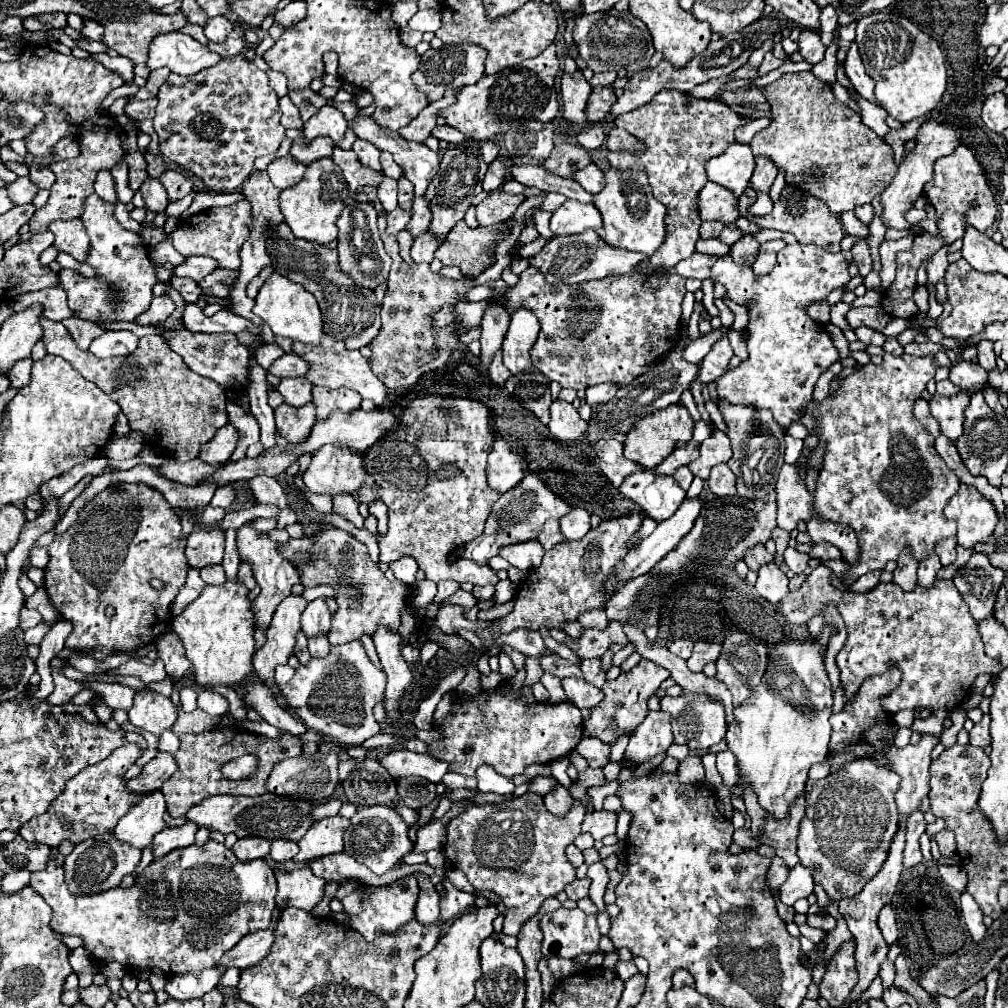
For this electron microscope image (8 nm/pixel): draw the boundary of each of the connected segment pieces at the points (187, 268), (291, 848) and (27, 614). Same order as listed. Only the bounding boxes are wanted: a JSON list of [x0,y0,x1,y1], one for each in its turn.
[[173,256,219,282],[271,840,299,862],[19,608,41,630]]

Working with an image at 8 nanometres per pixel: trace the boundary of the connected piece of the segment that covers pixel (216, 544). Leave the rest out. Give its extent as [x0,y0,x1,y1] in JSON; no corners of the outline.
[185,530,225,570]

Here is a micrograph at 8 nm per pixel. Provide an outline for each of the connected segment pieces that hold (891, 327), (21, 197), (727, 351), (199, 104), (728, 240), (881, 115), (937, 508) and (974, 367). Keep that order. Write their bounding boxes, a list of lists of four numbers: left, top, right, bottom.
[[882,318,908,338],[7,176,39,204],[691,336,733,422],[153,54,285,192],[719,226,743,246],[853,90,889,138],[777,354,959,586],[949,360,989,394]]

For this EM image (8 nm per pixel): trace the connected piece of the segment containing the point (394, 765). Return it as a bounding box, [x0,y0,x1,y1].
[379,750,447,784]

